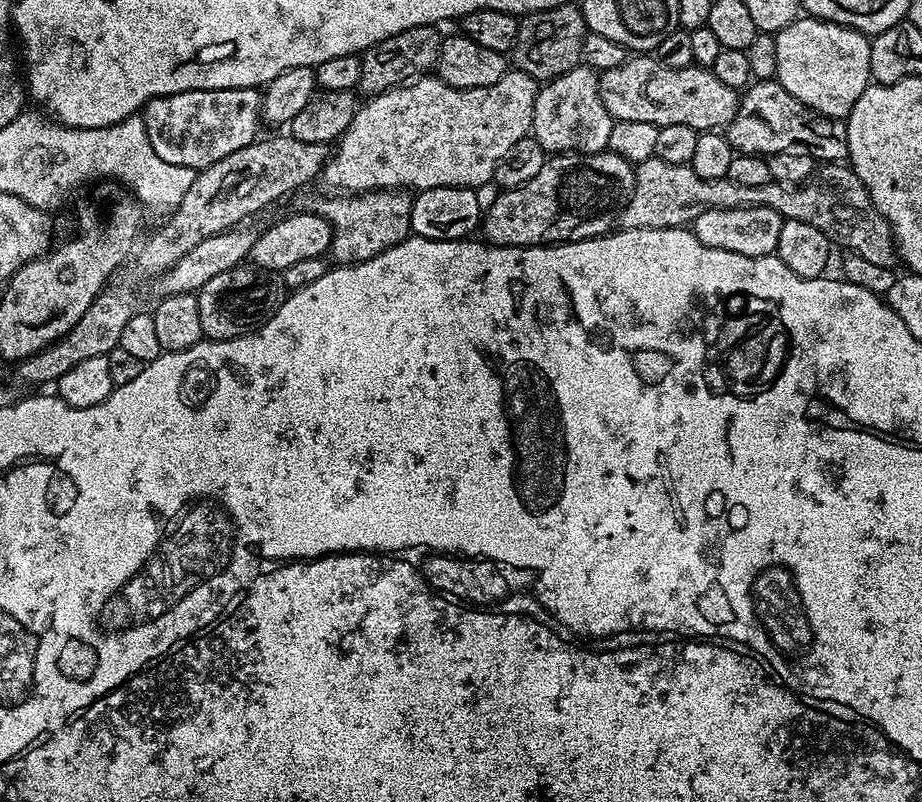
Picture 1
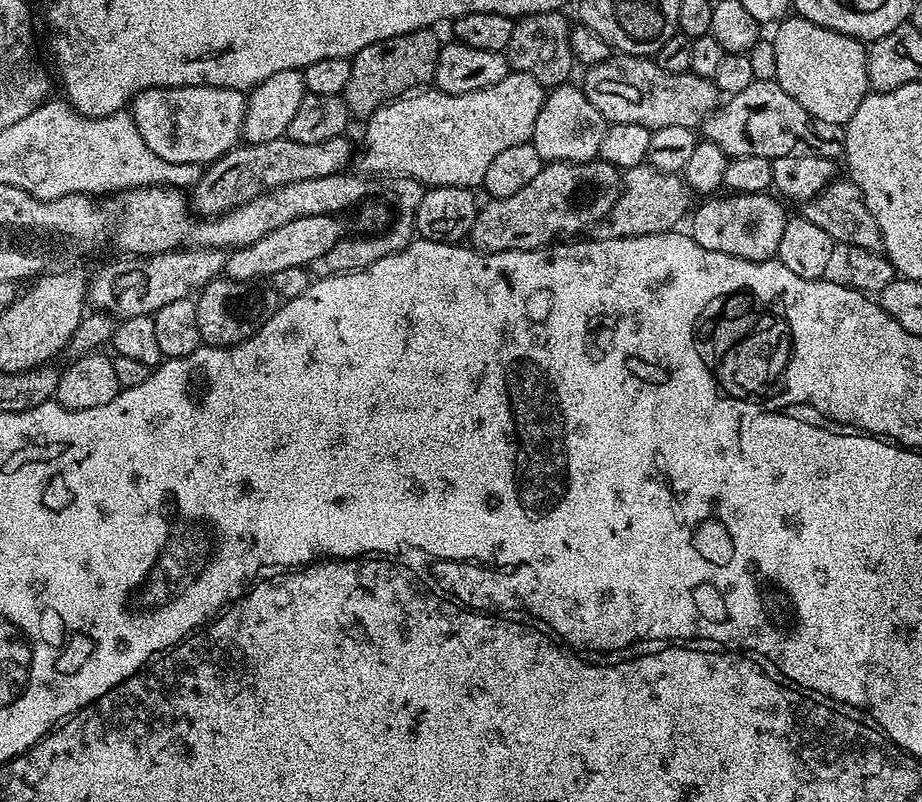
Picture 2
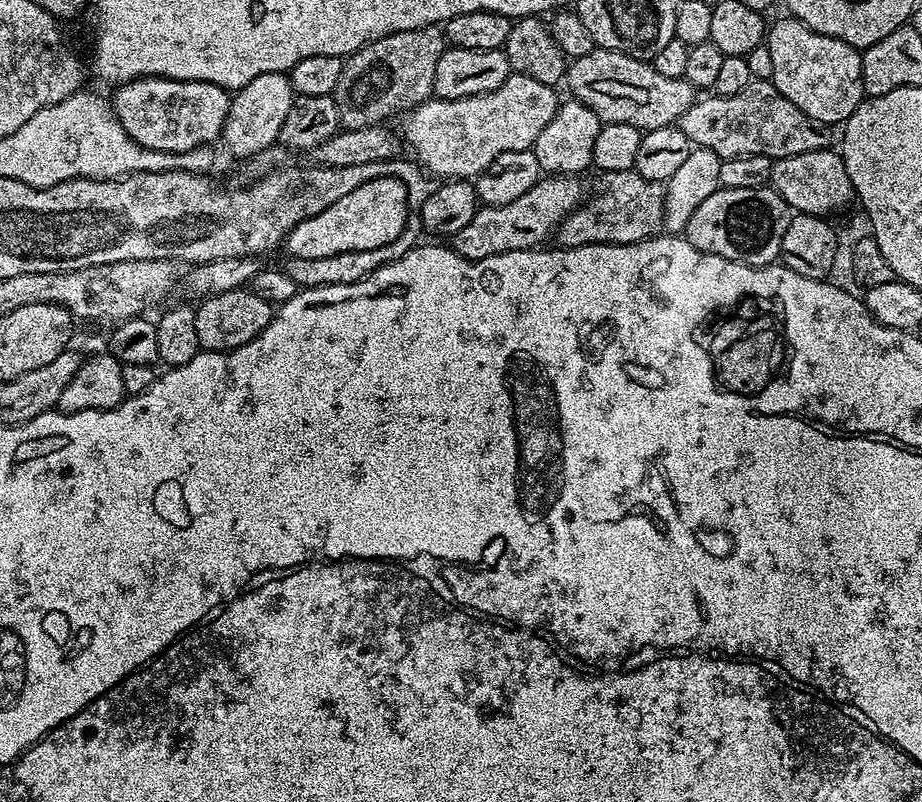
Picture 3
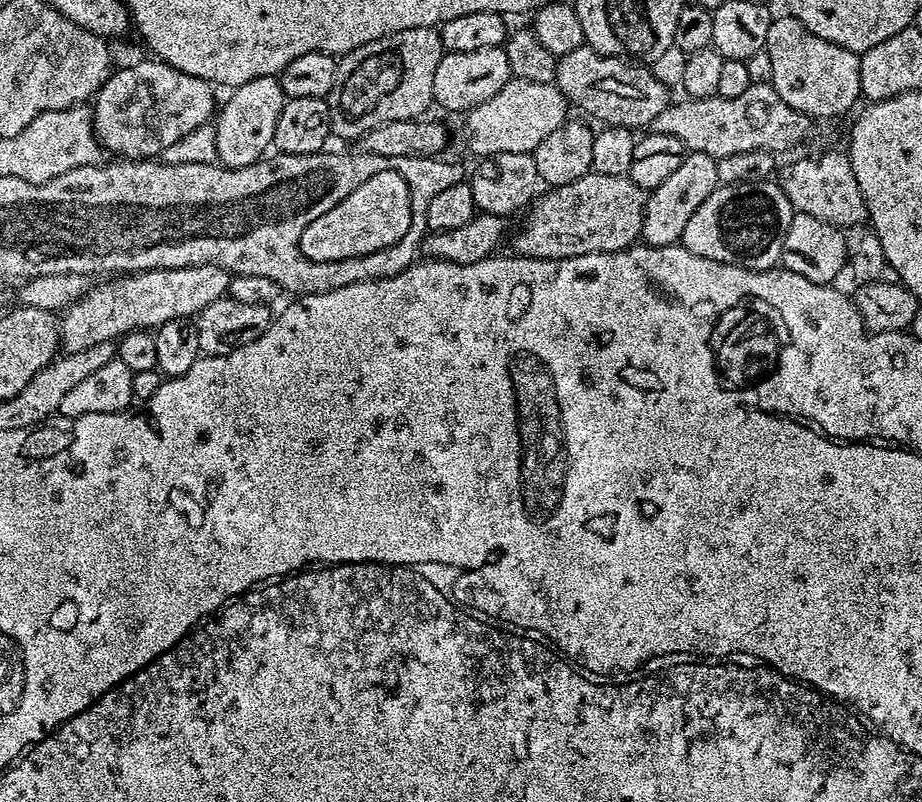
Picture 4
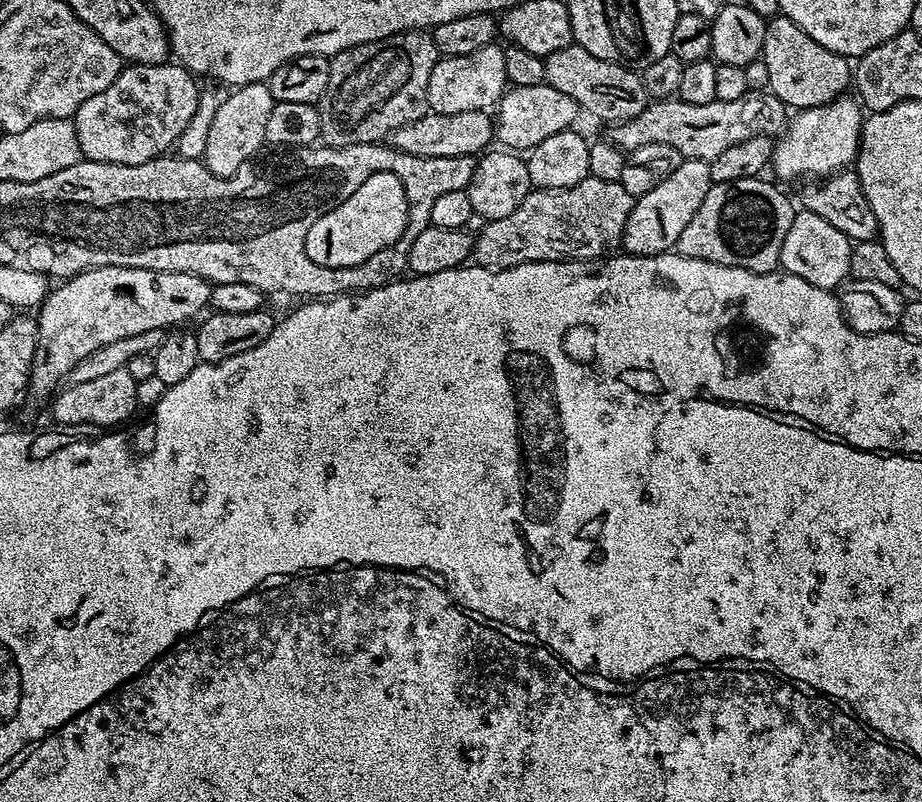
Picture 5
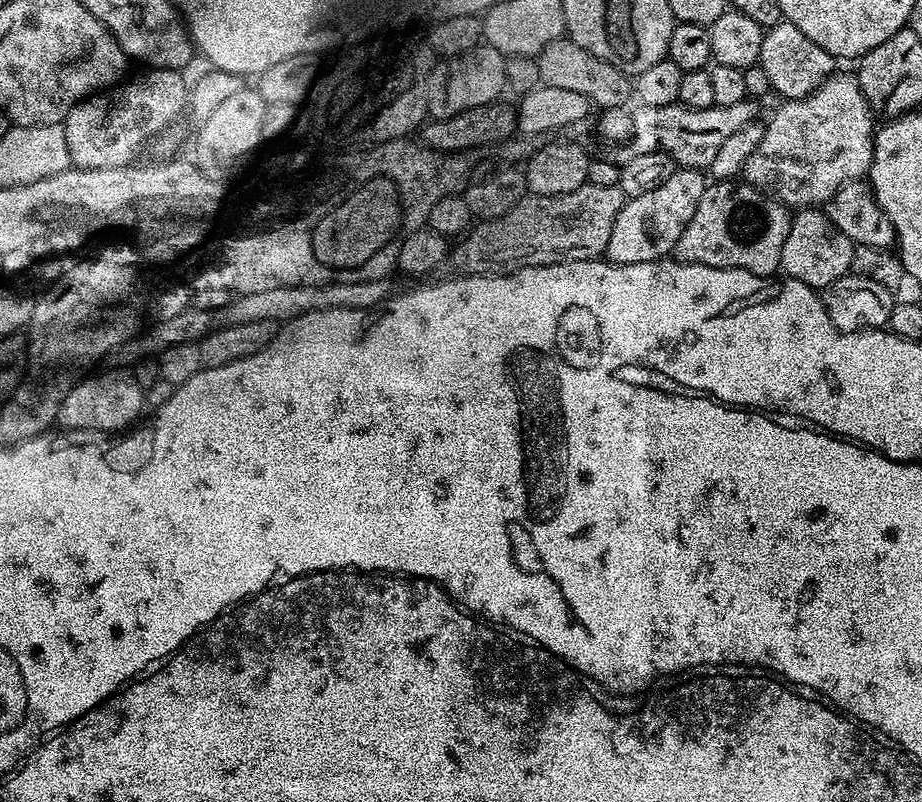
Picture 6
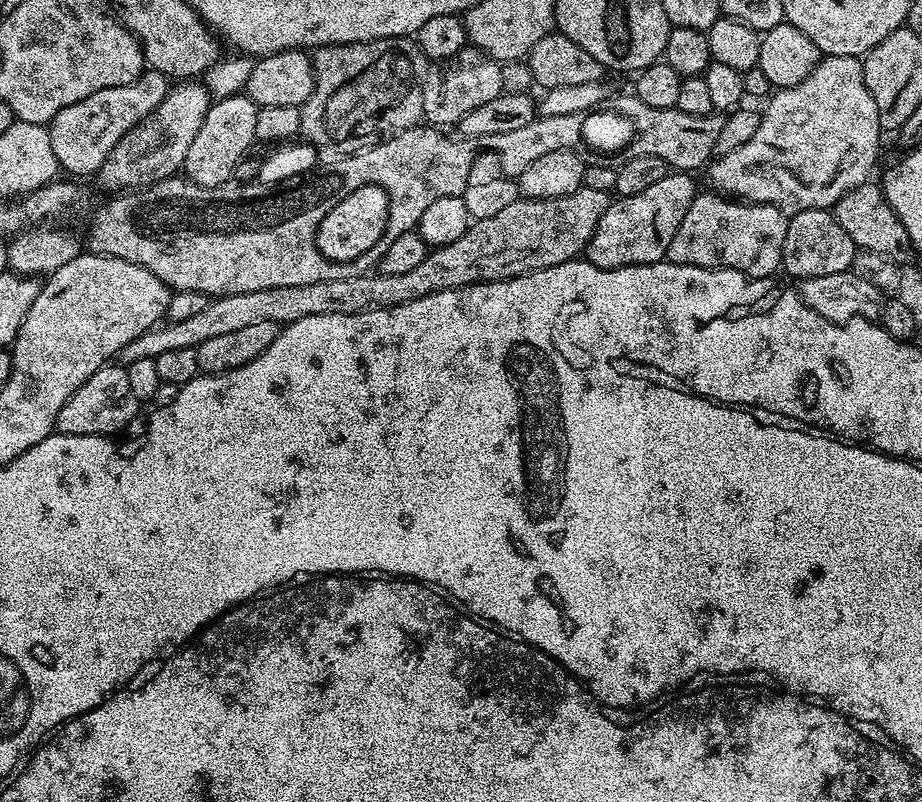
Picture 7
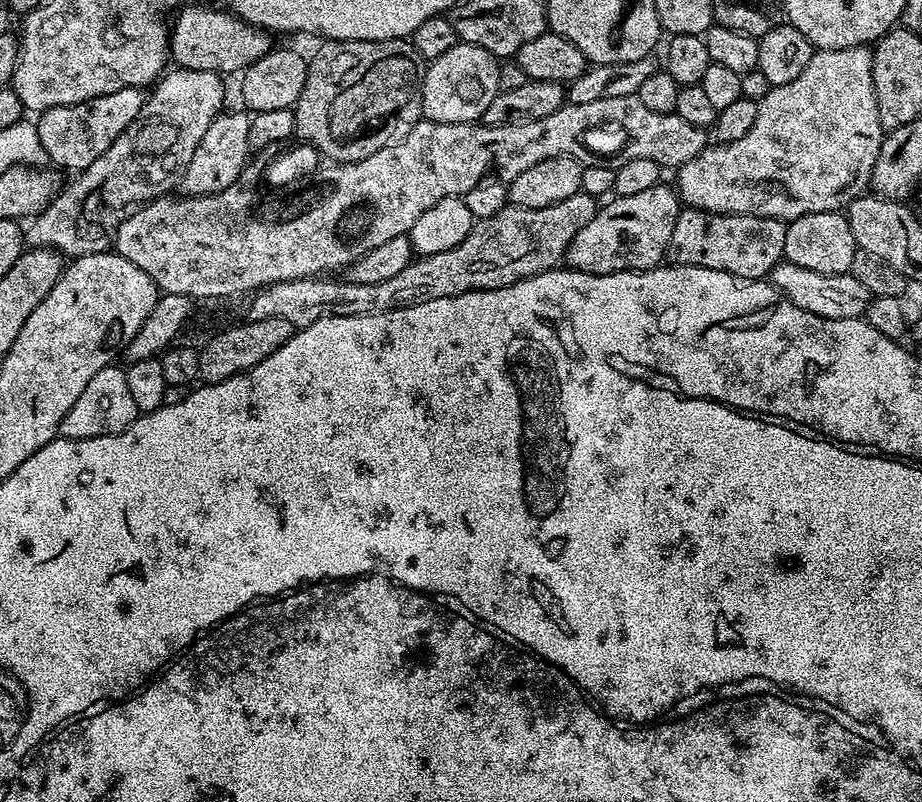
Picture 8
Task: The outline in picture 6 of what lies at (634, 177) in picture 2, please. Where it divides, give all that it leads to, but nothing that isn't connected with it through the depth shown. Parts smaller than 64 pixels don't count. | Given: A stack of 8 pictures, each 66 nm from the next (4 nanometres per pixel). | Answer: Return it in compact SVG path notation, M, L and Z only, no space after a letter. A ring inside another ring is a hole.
M589 183L578 186L578 190L570 190L570 194L525 194L506 214L477 223L477 228L473 227L459 241L461 244L451 249L450 264L456 267L457 273L466 276L494 276L517 272L519 268L595 260L607 251L614 218L618 218L618 210L622 210L625 199L619 186Z

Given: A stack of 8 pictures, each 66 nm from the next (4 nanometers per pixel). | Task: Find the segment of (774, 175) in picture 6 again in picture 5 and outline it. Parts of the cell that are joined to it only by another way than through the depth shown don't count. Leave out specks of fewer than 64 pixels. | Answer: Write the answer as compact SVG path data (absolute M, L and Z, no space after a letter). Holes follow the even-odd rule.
M848 94L837 96L822 106L799 109L793 115L796 117L787 121L782 135L775 141L770 163L771 171L776 171L775 179L800 180L803 176L827 178L845 171L855 161L860 150L860 112L861 105Z

